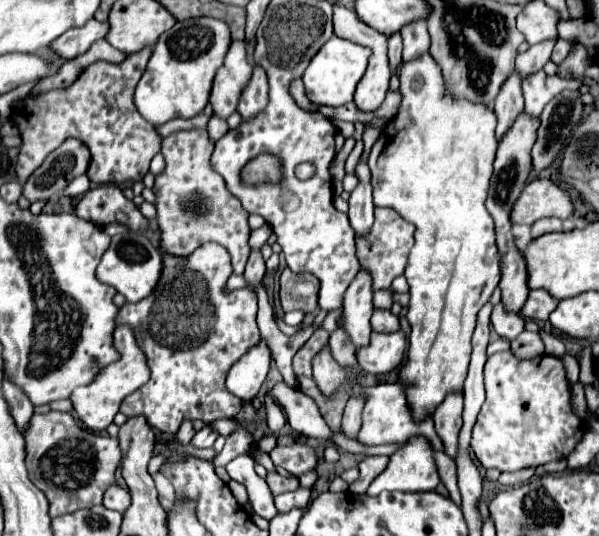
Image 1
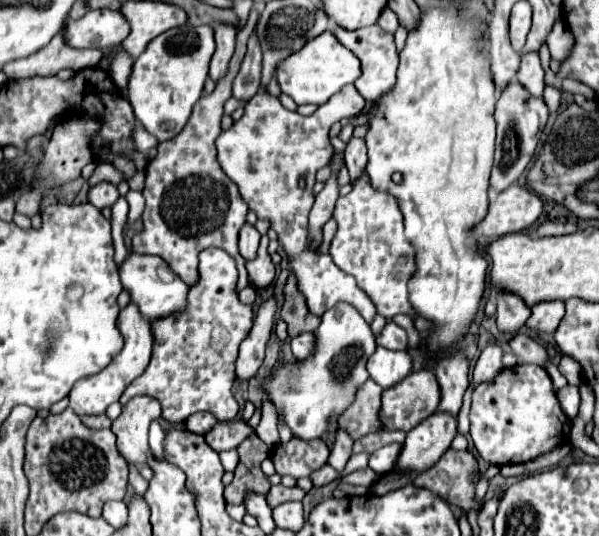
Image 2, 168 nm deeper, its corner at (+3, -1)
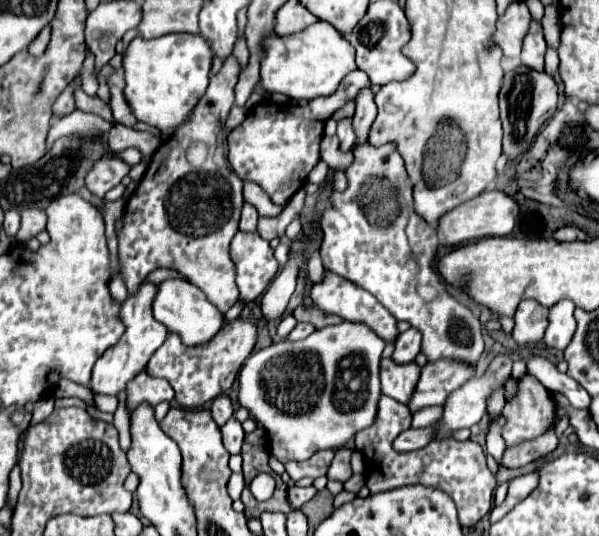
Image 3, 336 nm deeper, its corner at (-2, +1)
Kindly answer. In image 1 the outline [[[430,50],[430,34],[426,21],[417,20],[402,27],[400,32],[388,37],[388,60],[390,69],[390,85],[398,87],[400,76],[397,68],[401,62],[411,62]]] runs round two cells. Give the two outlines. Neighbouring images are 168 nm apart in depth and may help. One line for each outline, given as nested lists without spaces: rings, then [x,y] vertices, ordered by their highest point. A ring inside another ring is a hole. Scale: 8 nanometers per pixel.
[[[417,20],[402,27],[402,61],[411,62],[430,50],[430,34],[426,21]]]
[[[400,32],[388,37],[388,60],[390,69],[390,85],[398,87],[400,85],[400,76],[397,75],[397,68],[402,62],[402,39]]]

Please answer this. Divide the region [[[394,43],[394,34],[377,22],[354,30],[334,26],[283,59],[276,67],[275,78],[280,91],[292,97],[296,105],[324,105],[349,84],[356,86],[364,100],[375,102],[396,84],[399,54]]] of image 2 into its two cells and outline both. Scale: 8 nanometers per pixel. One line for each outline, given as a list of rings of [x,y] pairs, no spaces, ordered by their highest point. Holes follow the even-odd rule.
[[[377,22],[373,23],[373,25],[354,30],[342,29],[342,27],[338,26],[334,26],[333,29],[338,41],[343,43],[347,49],[350,49],[356,55],[357,59],[360,60],[361,74],[353,84],[364,100],[375,102],[377,97],[393,89],[394,84],[396,84],[399,67],[399,54],[394,44],[394,34],[388,33]]]
[[[334,29],[323,31],[317,37],[313,37],[298,51],[288,55],[276,67],[275,78],[278,79],[280,91],[289,95],[296,105],[313,104],[321,106],[345,86],[353,84],[360,76],[360,60],[338,41],[334,35]]]

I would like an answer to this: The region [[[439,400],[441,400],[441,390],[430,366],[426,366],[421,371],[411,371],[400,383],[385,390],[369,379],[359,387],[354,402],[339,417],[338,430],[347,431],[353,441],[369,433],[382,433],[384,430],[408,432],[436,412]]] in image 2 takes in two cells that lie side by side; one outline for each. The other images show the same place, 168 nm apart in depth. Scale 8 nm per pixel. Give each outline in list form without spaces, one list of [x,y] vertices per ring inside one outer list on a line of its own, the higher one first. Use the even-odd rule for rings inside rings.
[[[426,366],[421,371],[411,371],[400,383],[383,390],[379,415],[385,431],[410,431],[423,419],[436,412],[439,400],[441,390],[432,367]]]
[[[372,379],[364,382],[354,402],[338,419],[338,430],[347,431],[353,441],[369,433],[382,433],[385,430],[380,419],[383,389]]]

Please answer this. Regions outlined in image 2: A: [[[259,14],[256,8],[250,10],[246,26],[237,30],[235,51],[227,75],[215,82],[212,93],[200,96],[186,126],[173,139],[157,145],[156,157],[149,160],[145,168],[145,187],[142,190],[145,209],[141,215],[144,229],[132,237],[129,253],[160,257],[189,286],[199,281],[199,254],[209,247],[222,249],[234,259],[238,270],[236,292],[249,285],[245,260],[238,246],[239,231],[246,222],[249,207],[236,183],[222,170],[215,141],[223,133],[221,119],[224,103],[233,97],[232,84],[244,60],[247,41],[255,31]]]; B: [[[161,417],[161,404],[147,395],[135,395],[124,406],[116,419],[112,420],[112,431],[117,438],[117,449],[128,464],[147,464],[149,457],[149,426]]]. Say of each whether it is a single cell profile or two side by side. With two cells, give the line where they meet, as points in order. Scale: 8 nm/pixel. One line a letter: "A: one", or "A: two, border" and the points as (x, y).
A: one
B: one

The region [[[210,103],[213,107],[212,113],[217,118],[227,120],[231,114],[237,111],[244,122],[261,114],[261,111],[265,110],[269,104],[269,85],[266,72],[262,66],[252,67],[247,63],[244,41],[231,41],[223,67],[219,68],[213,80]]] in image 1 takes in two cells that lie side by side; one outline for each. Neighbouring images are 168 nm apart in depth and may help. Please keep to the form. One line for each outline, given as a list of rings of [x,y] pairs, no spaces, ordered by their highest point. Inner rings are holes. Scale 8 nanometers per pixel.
[[[231,41],[222,68],[216,73],[210,103],[217,118],[227,120],[236,112],[242,90],[253,77],[253,67],[247,63],[244,41]]]
[[[262,66],[253,67],[253,77],[246,83],[242,90],[240,102],[237,107],[237,113],[242,121],[248,120],[261,114],[269,104],[269,85],[265,70]]]

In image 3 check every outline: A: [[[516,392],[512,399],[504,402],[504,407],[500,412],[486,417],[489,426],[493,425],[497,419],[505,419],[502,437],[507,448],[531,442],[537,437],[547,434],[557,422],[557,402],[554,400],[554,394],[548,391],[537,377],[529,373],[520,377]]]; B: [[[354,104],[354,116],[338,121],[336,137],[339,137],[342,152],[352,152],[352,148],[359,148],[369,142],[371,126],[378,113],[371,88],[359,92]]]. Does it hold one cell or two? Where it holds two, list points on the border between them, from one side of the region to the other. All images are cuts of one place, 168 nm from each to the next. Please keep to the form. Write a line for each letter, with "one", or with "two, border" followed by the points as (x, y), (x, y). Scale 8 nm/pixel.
A: one
B: two, border (351, 117), (351, 130), (355, 137), (354, 147)

